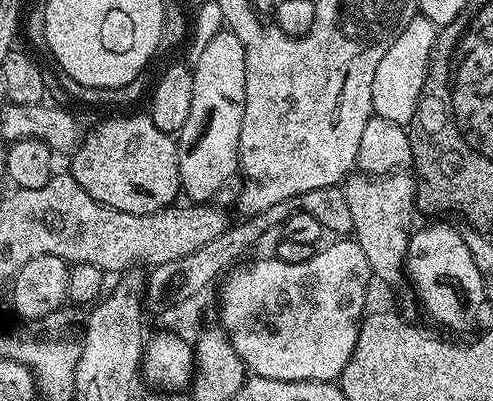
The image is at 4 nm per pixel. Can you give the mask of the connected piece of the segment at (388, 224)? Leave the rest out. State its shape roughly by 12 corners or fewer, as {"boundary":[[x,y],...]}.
{"boundary":[[353,173],[343,183],[370,272],[406,274],[417,181]]}

